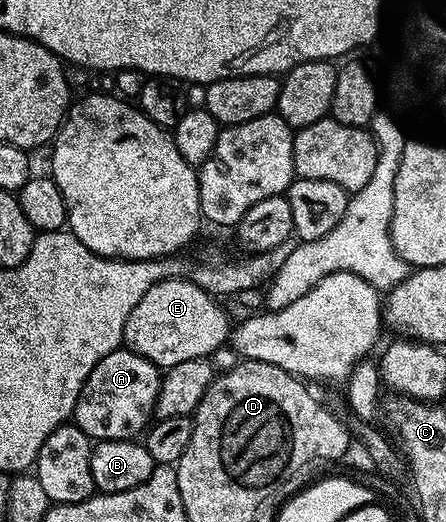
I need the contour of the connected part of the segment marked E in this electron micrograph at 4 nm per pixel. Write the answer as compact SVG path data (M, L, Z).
M187 279L163 281L138 302L126 319L123 344L150 363L171 367L190 359L208 359L216 349L225 348L230 322L219 300Z

